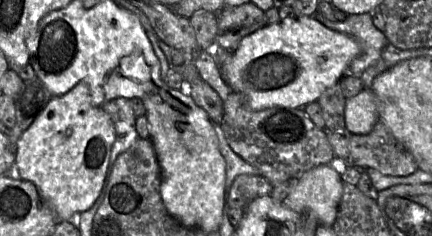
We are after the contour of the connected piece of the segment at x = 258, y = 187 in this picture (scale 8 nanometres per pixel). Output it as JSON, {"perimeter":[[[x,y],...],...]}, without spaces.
{"perimeter":[[[241,174],[229,190],[229,208],[245,209],[254,199],[270,195],[272,189],[272,184],[262,175]]]}

